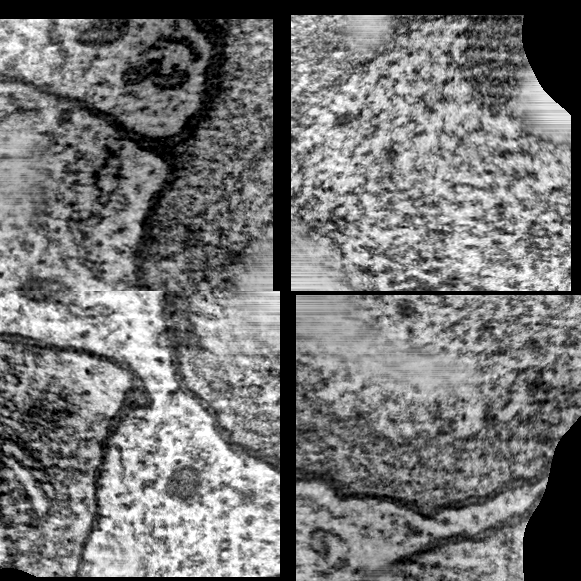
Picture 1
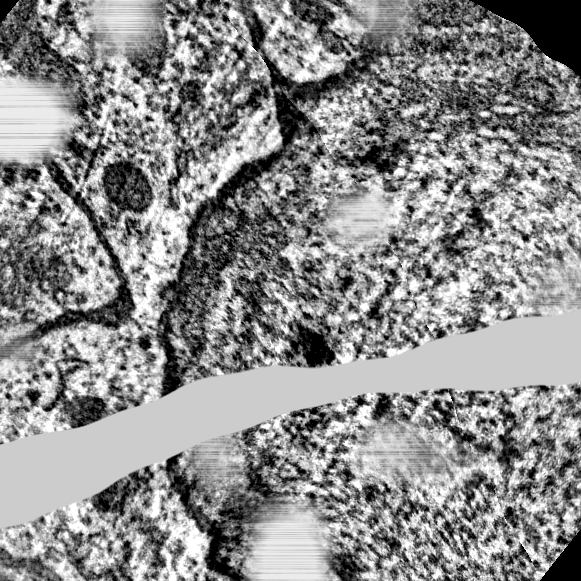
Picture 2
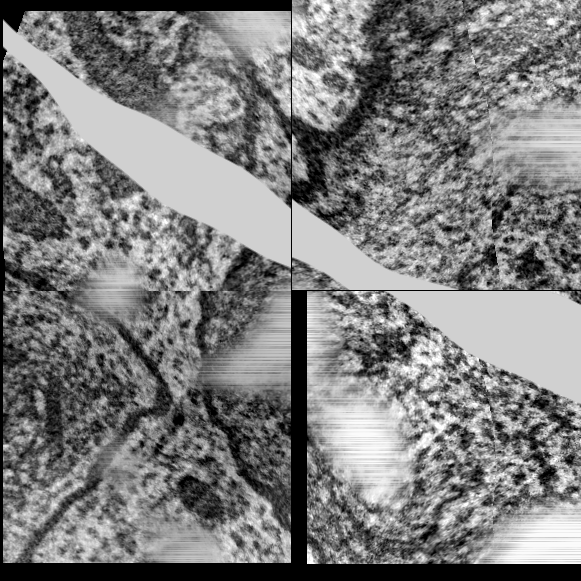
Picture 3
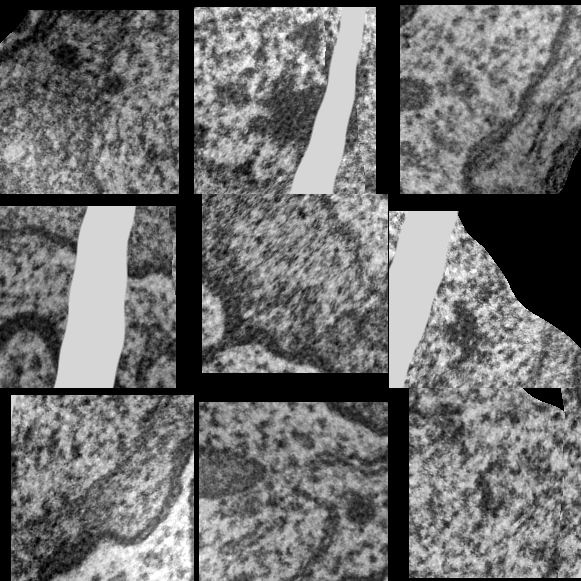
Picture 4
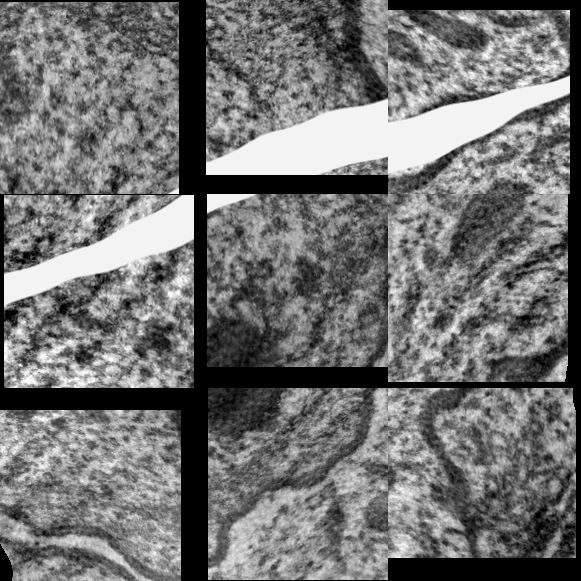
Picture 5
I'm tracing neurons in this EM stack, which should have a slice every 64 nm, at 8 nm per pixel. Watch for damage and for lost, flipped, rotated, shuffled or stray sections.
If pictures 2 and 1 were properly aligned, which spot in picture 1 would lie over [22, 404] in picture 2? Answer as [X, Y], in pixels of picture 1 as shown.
[135, 513]

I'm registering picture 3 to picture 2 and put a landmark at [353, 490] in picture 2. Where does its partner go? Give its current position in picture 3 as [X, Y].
[422, 460]

